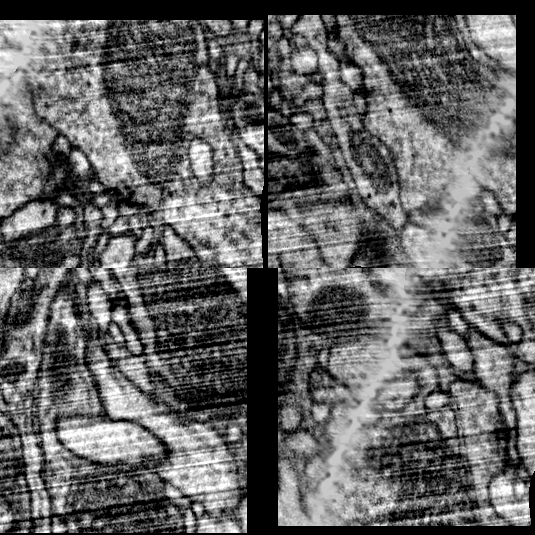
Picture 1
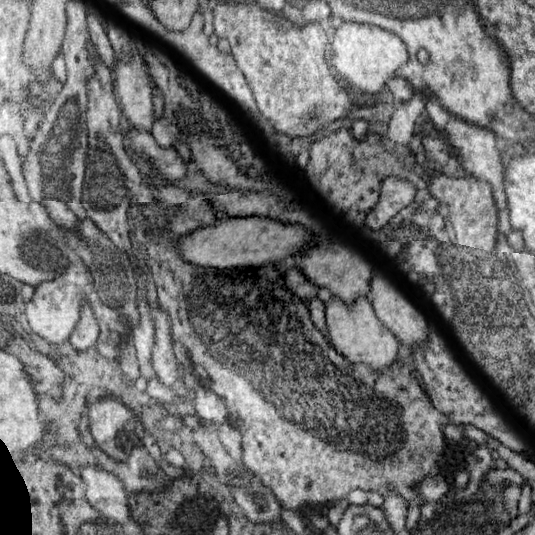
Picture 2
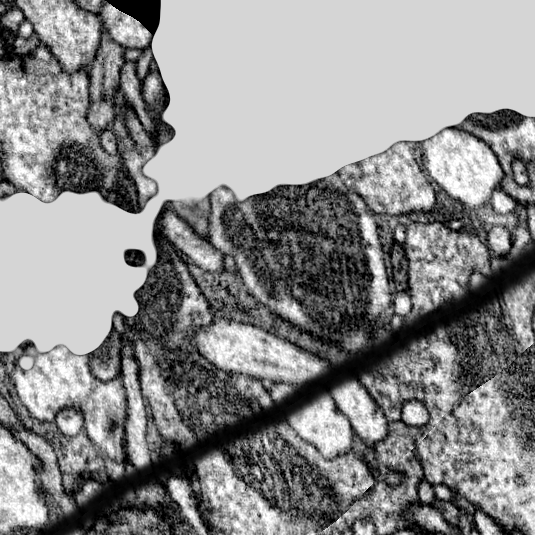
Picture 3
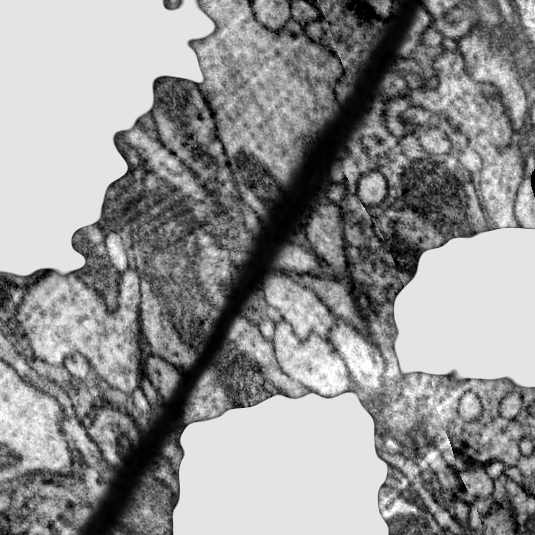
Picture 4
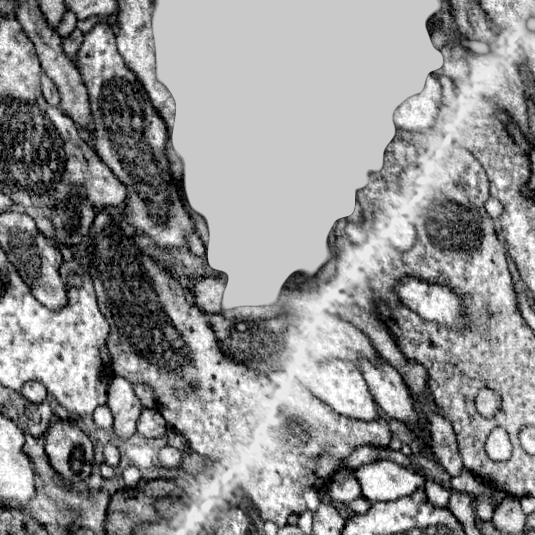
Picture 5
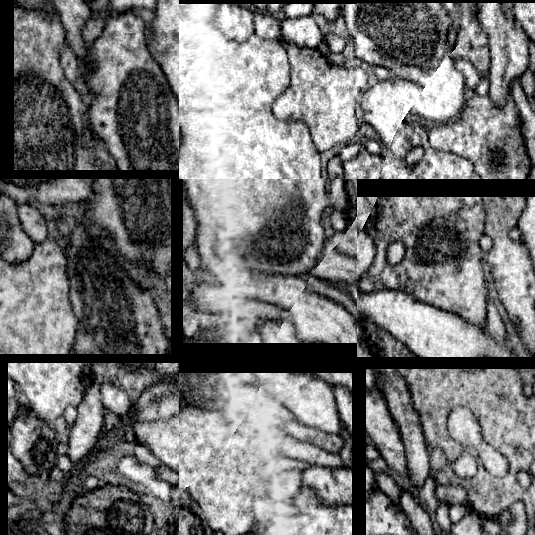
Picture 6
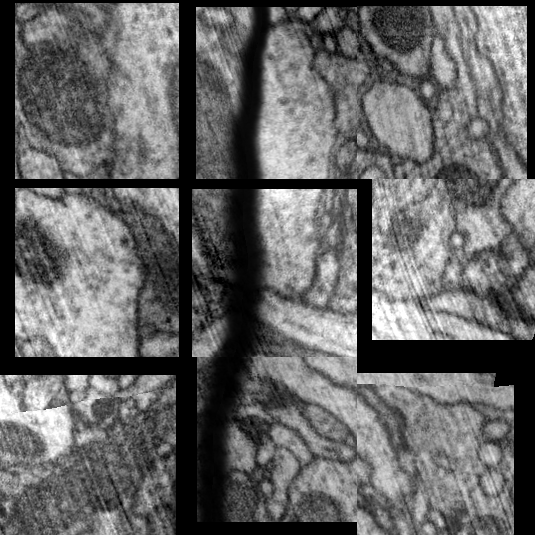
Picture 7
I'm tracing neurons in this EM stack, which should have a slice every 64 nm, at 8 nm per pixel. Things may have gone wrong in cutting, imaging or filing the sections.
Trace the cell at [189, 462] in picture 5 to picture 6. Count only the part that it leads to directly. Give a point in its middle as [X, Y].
[166, 474]

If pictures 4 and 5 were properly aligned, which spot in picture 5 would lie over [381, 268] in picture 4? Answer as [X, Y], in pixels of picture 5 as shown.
[395, 281]

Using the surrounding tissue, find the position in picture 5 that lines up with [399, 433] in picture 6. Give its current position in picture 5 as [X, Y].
[429, 421]

